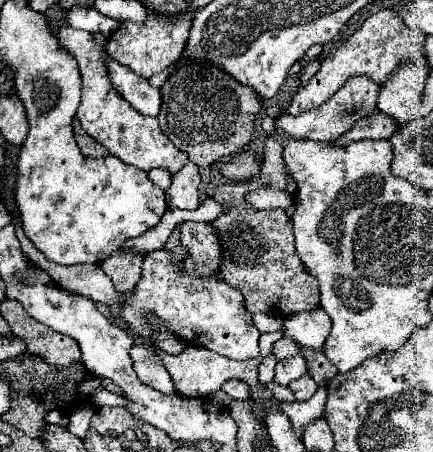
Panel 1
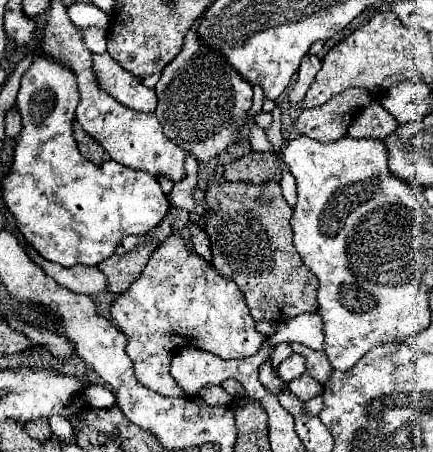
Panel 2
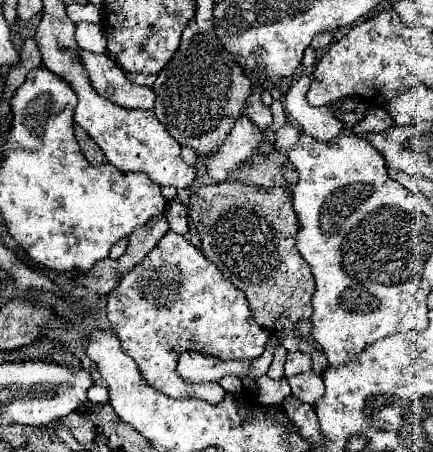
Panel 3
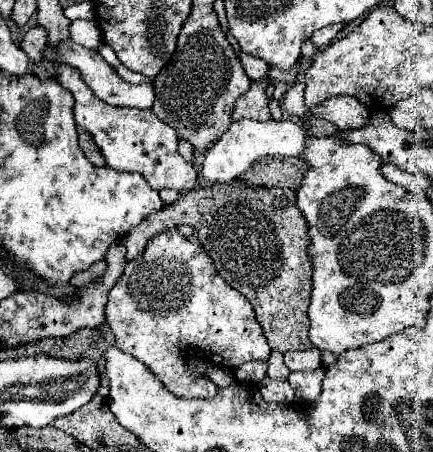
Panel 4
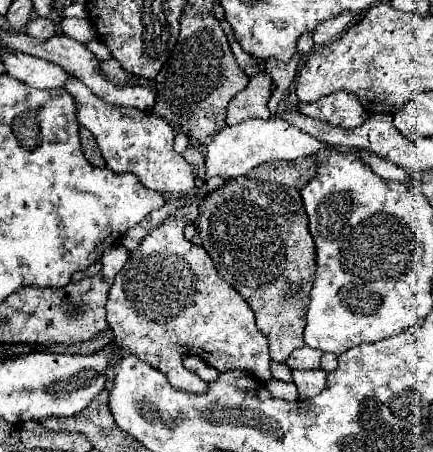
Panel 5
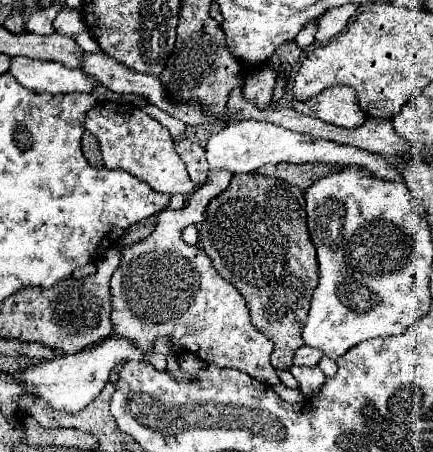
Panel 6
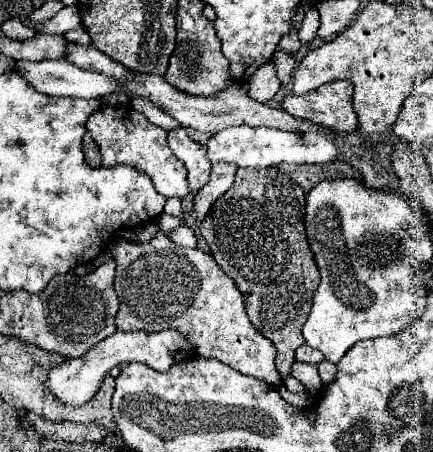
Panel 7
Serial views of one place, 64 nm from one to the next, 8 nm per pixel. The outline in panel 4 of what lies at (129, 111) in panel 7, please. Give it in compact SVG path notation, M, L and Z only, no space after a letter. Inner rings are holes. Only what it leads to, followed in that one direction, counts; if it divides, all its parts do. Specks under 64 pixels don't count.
M54 62L56 68L56 80L74 94L76 106L74 116L76 124L88 130L102 150L106 164L120 172L140 172L146 176L148 184L156 190L162 188L174 188L178 192L188 192L194 188L198 172L194 164L184 162L184 158L178 154L178 136L176 132L160 122L152 110L132 110L132 108L118 108L102 102L94 92L84 84L80 72L64 62Z

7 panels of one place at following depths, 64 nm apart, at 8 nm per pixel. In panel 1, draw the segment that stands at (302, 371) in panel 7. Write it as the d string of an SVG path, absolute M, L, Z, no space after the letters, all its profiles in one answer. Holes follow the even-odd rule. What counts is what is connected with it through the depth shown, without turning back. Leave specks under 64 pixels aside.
M304 374L302 378L294 380L288 388L294 392L294 396L296 396L298 402L304 402L304 400L310 400L310 398L312 398L312 394L314 394L316 388L318 388L318 384L312 380L310 374Z

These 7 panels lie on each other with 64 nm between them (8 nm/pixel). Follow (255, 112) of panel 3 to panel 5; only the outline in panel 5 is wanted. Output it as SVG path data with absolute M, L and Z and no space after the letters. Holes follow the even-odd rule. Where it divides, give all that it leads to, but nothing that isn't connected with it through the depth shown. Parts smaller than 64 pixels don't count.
M266 72L252 76L246 90L236 94L234 100L228 104L226 122L232 126L248 118L270 118L270 110L266 106L270 100L270 88L272 78Z

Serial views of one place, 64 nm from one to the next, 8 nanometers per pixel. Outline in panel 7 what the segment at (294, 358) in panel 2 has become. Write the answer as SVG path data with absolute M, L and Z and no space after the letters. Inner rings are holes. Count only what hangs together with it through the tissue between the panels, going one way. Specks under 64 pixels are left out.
M302 344L296 350L296 362L308 362L308 364L318 364L324 358L324 354L316 348L310 348L308 344Z

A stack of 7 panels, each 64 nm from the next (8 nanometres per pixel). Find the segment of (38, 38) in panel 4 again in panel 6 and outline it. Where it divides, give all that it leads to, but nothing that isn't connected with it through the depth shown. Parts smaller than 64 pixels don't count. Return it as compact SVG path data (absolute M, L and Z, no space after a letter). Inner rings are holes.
M52 6L52 8L42 8L42 10L36 10L28 22L26 22L26 30L32 32L32 34L52 34L54 32L54 18L58 14L58 6Z

